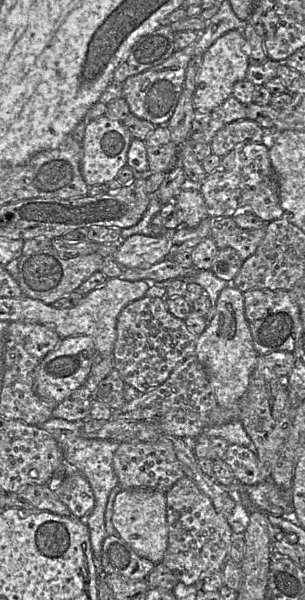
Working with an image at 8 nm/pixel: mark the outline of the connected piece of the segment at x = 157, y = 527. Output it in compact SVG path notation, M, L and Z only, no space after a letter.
M150 488L121 490L114 501L112 522L118 536L139 556L154 564L163 561L168 547L165 493Z

